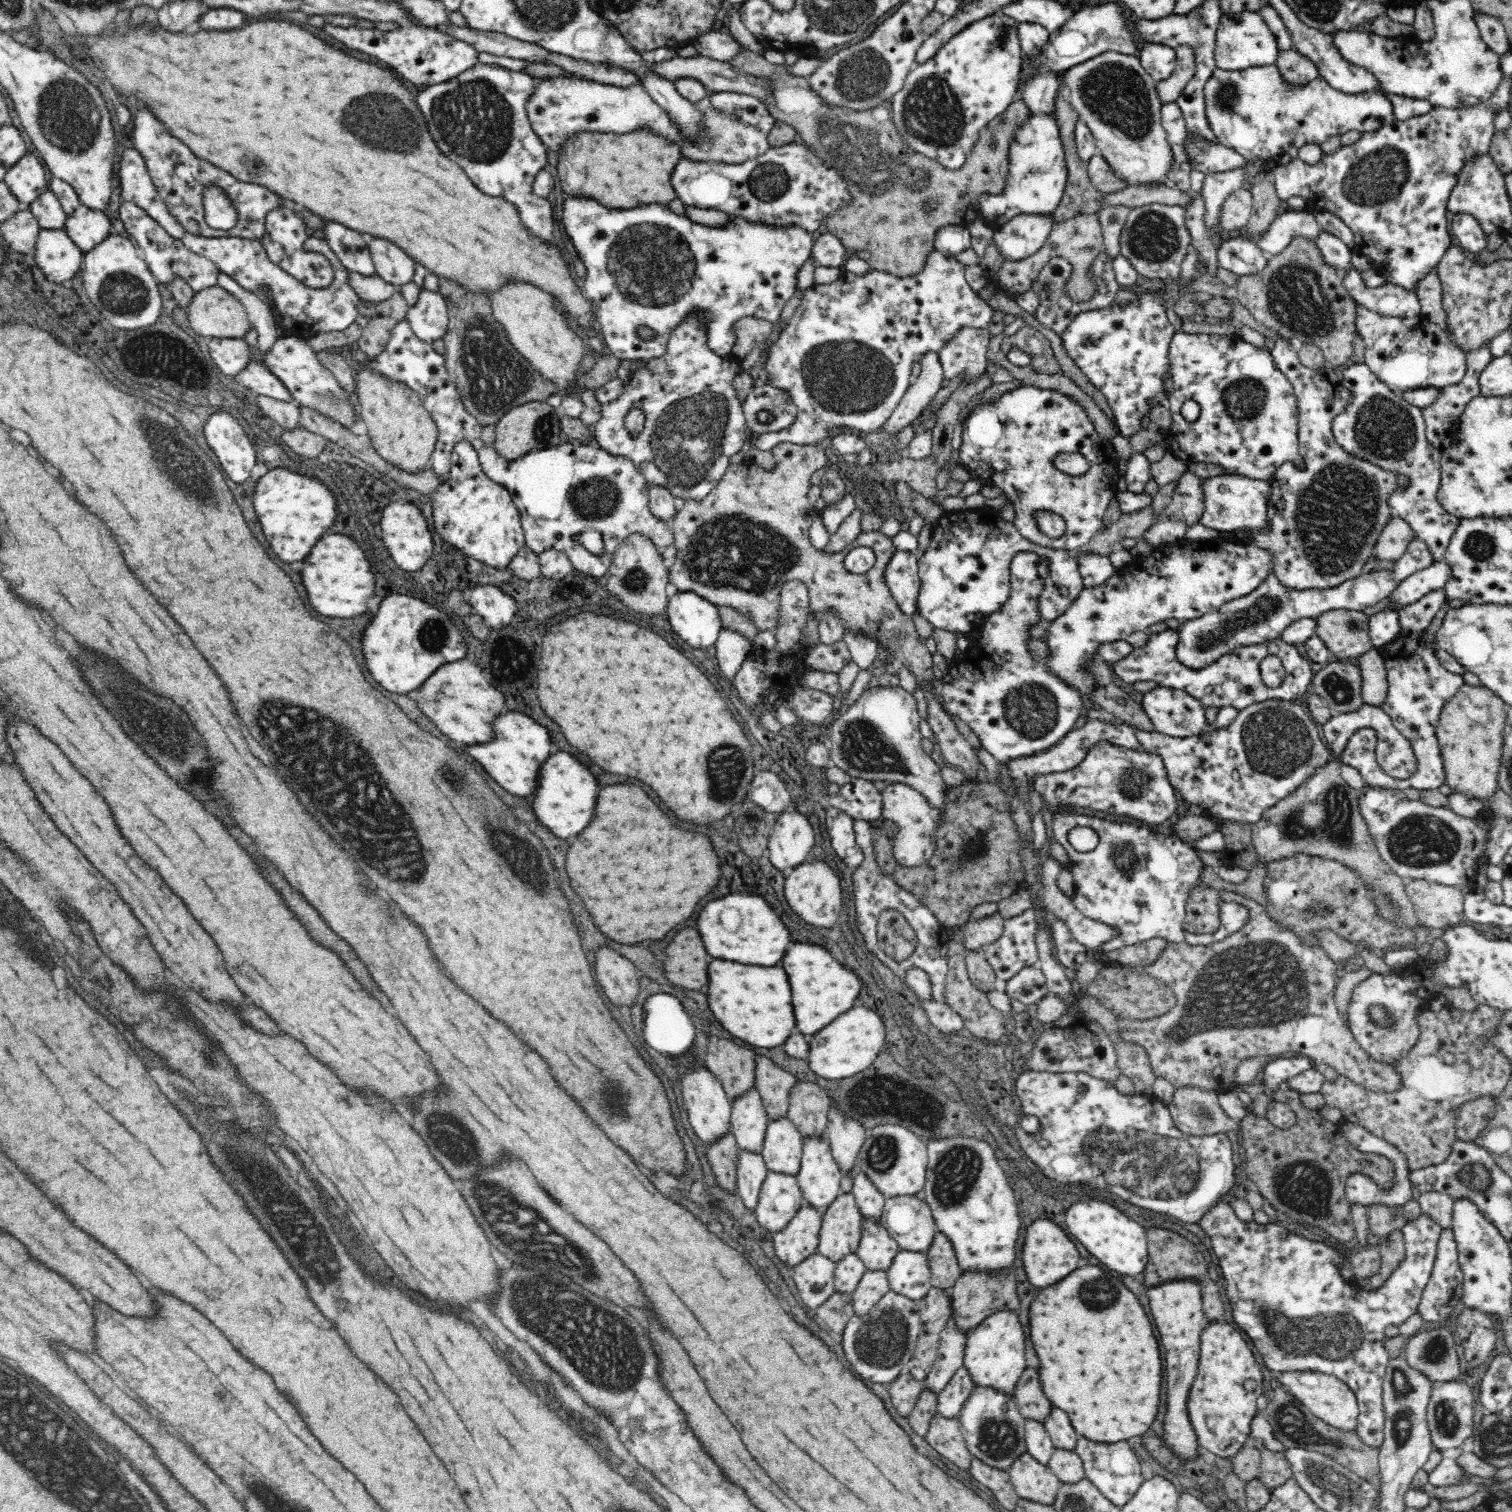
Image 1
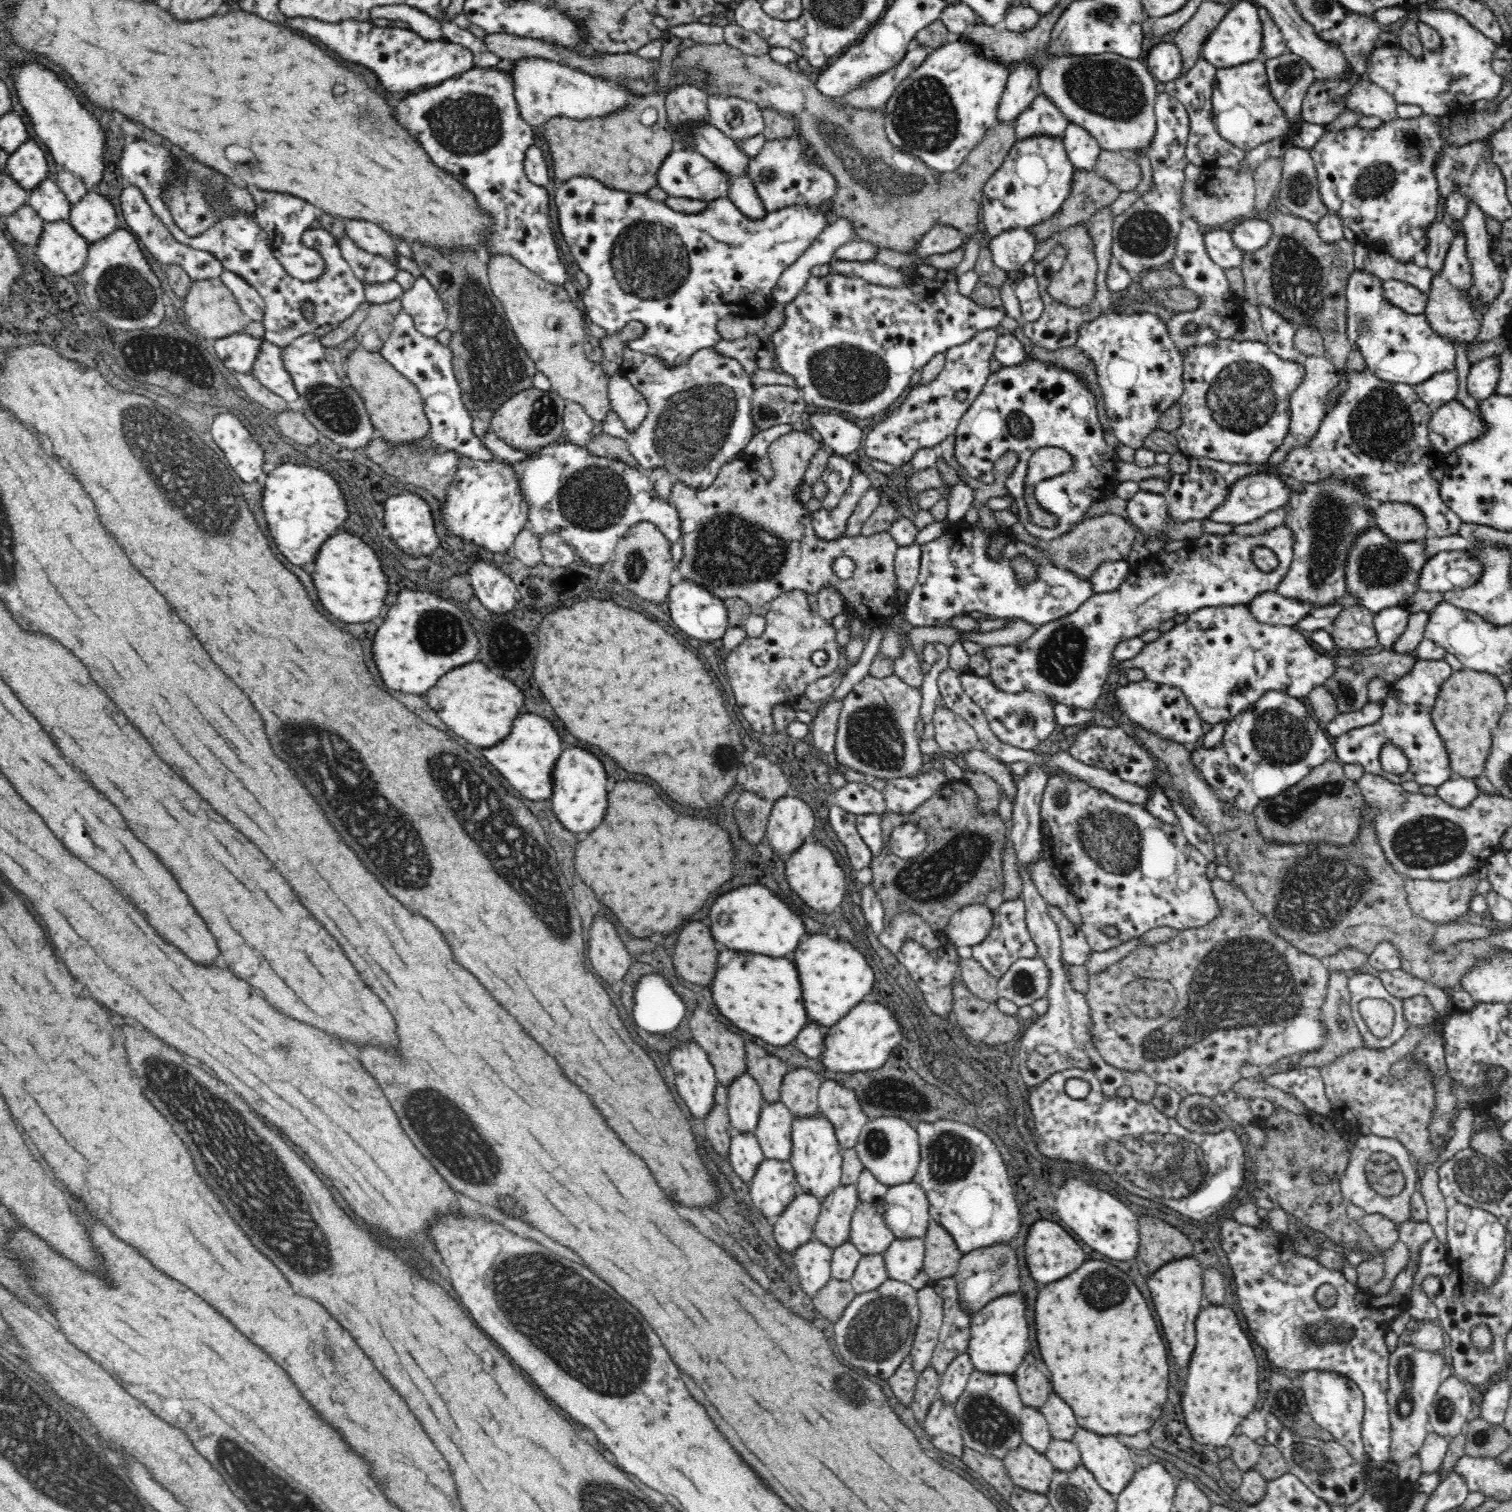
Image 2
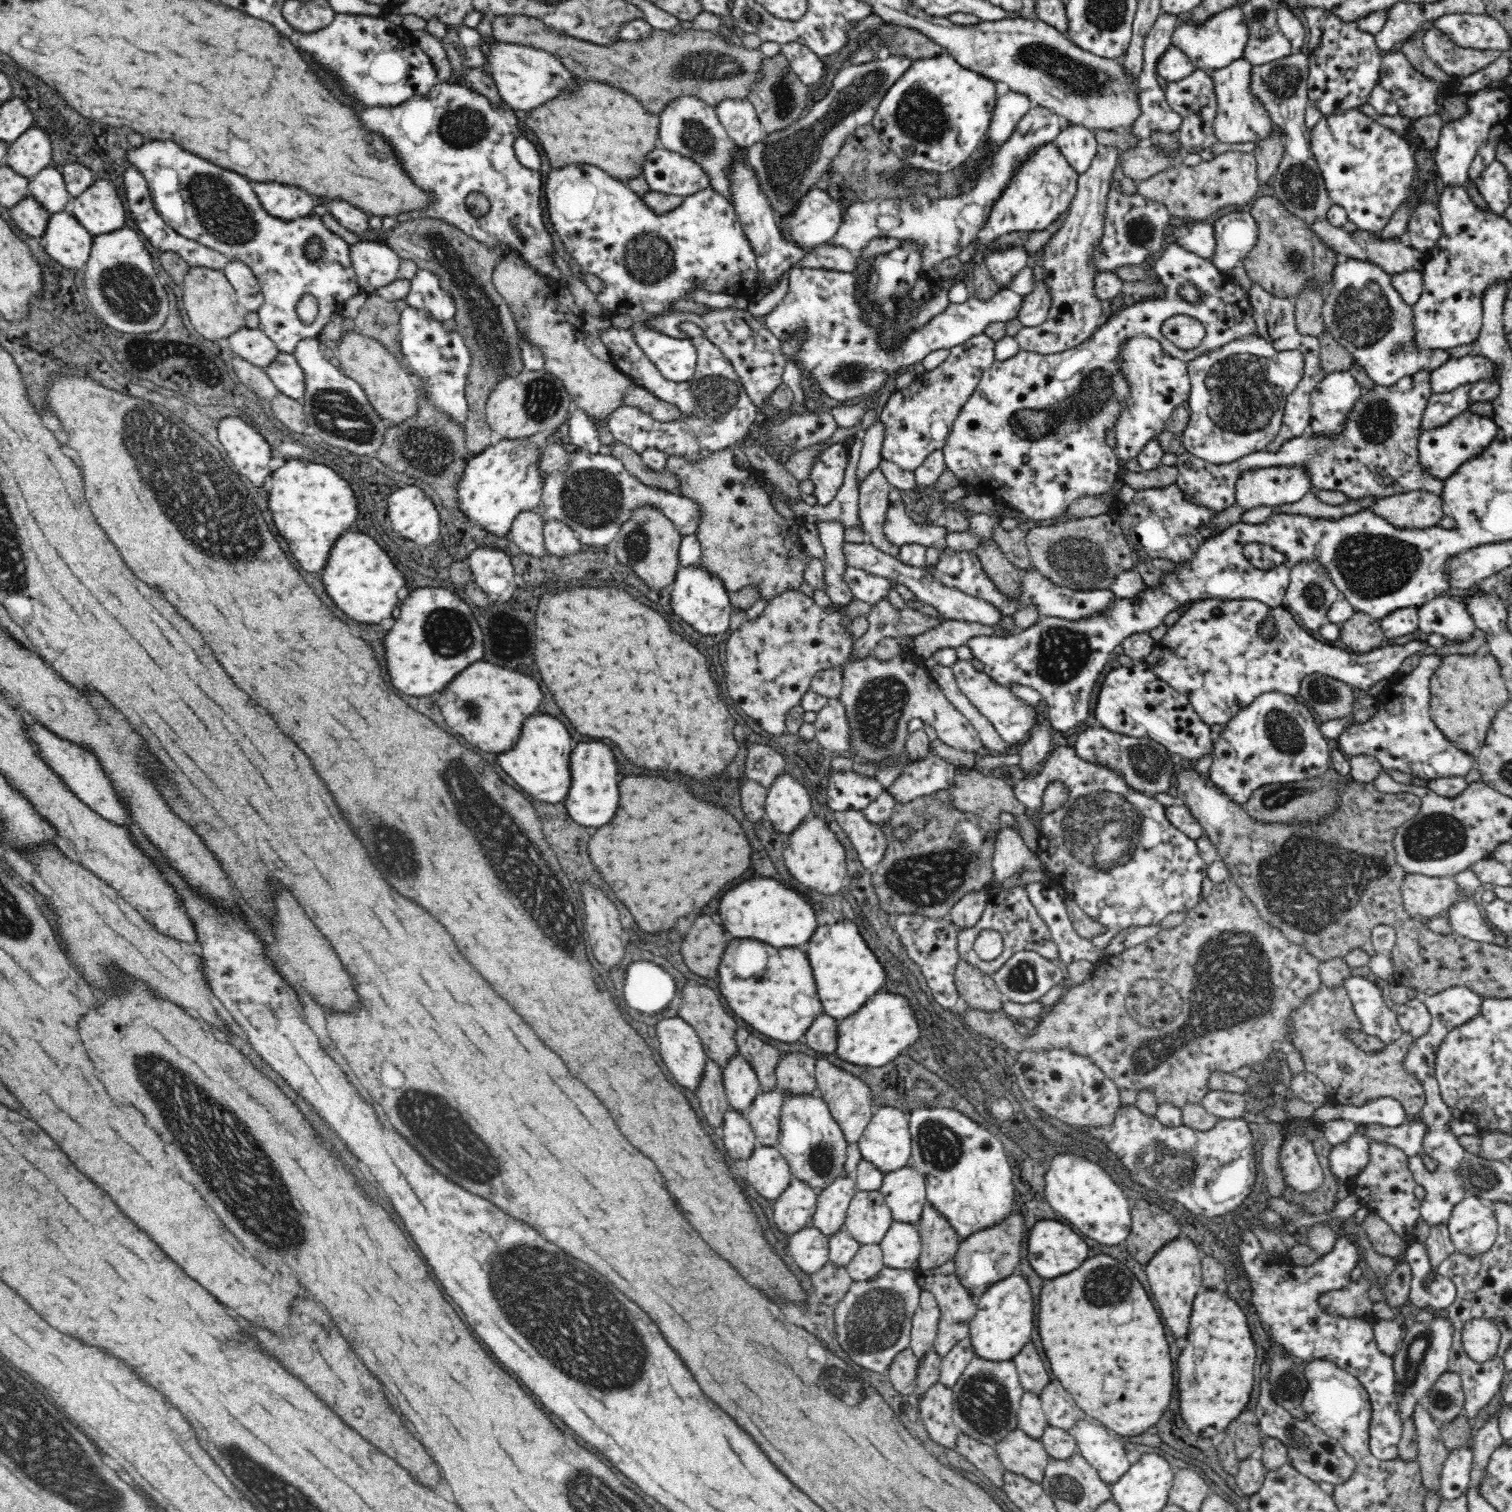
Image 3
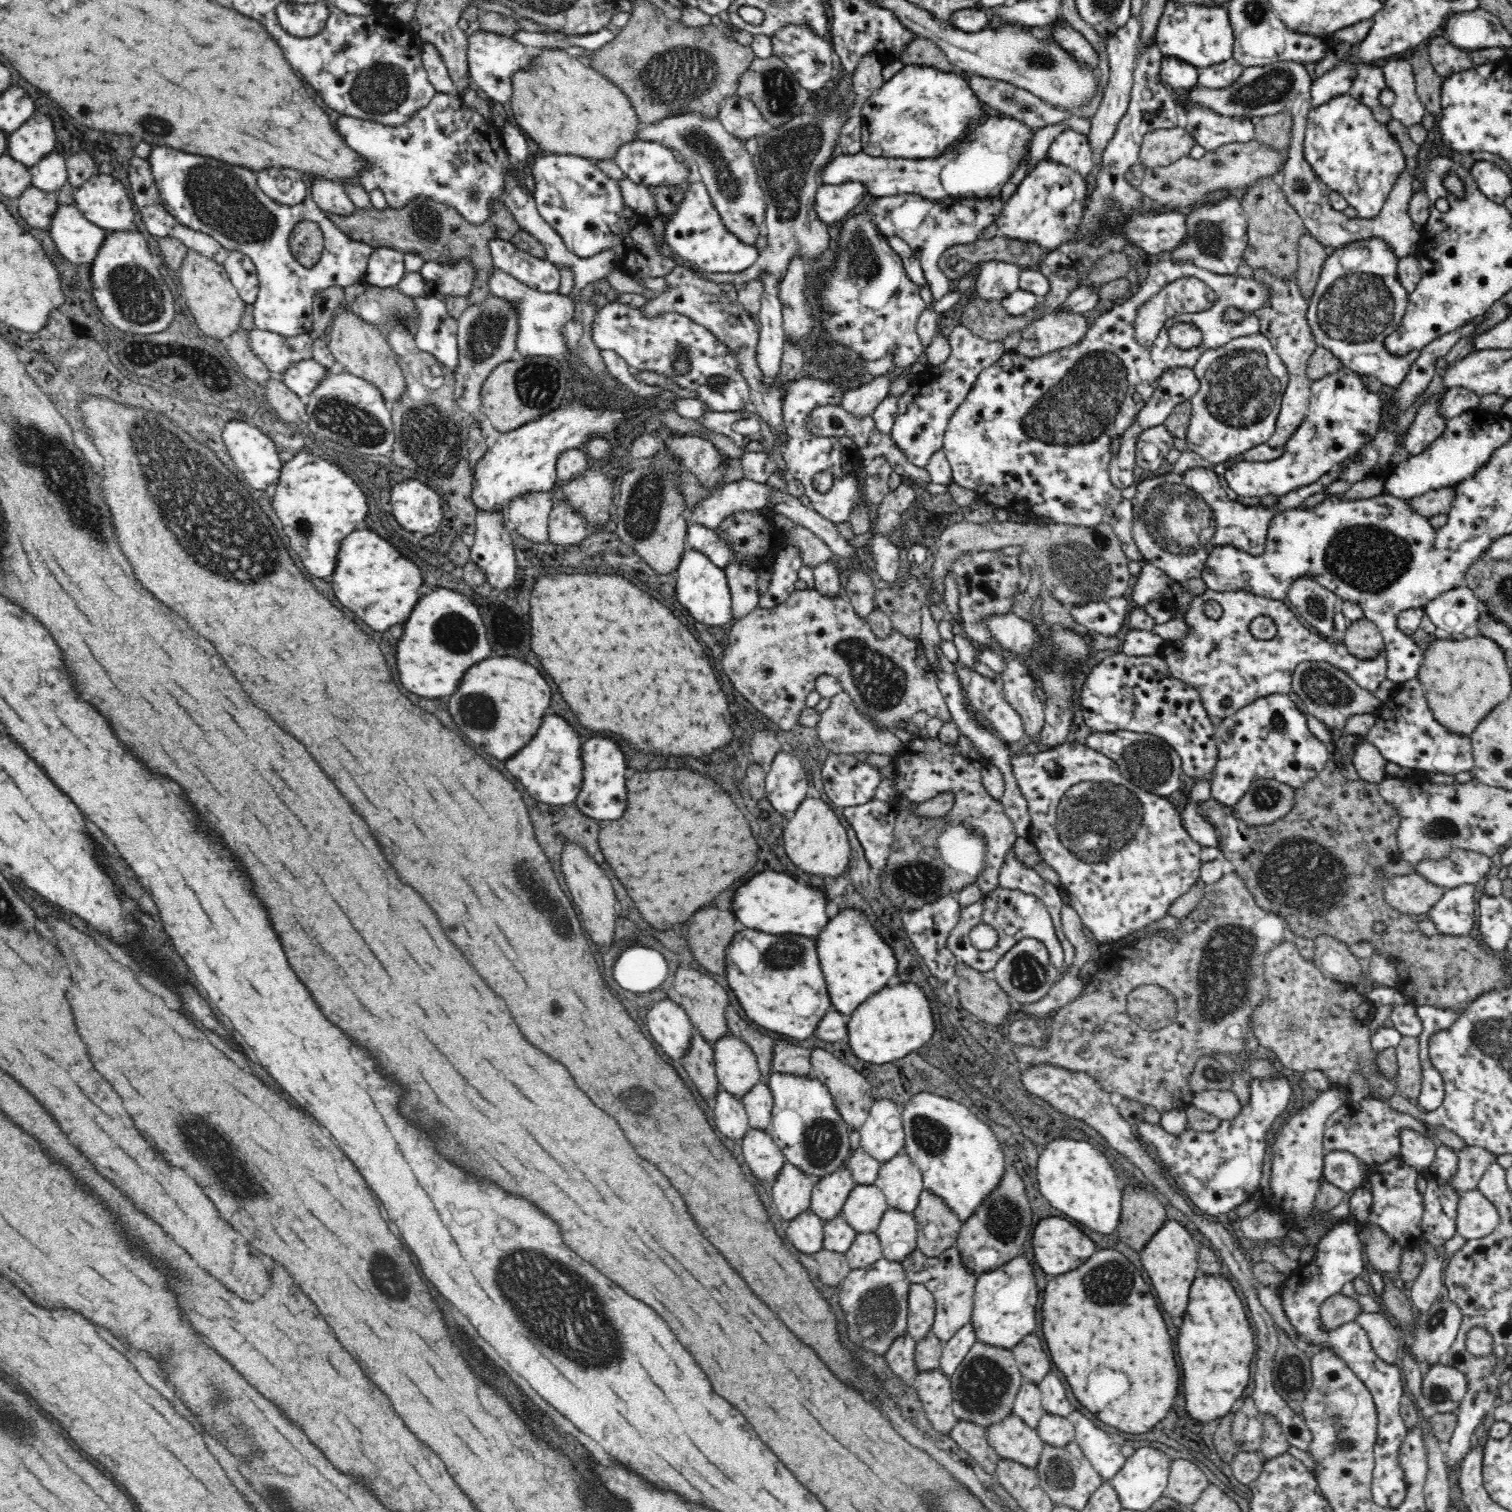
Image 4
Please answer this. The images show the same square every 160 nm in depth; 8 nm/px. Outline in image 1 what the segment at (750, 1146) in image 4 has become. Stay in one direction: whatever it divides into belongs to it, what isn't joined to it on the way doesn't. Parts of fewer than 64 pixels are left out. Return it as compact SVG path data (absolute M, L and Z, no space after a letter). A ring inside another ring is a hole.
M768 1171L766 1178L755 1214L759 1226L774 1234L787 1227L804 1200L797 1177Z

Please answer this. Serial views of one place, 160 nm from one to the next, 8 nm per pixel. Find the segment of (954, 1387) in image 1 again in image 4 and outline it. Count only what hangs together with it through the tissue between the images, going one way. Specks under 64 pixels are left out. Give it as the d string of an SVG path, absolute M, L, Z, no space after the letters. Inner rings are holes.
M972 1324L956 1332L948 1342L943 1344L939 1370L950 1378L976 1341Z

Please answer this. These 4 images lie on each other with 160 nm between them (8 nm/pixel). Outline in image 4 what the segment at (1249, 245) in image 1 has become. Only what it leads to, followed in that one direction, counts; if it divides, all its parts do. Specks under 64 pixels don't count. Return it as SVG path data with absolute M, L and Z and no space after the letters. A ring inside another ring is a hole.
M1176 211L1136 213L1124 226L1125 236L1151 257L1170 254L1187 241L1187 220Z

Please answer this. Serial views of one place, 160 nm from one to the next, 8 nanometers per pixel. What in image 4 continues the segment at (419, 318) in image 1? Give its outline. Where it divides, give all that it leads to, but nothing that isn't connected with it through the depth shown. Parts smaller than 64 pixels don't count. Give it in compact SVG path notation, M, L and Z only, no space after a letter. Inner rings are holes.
M438 261L425 262L419 270L424 279L424 294L444 301L448 297L466 297L474 280L472 261L444 265Z

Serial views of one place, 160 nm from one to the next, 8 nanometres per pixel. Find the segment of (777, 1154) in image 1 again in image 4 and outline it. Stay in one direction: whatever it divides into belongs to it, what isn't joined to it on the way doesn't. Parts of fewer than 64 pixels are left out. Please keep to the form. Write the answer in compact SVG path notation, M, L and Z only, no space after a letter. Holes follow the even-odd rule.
M764 1082L751 1088L741 1100L749 1116L749 1127L764 1131L772 1116L774 1097L770 1088Z

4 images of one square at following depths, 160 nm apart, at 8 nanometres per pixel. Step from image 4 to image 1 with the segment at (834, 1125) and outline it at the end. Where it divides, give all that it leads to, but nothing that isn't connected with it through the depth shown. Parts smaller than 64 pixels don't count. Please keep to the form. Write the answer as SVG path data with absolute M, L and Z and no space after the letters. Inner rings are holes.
M803 1138L803 1153L797 1181L804 1203L824 1213L840 1196L842 1173L826 1139Z

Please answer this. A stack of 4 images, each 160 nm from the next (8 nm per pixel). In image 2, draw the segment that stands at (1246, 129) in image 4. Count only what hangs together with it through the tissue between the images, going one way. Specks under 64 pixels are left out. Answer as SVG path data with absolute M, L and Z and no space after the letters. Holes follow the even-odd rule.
M1198 58L1197 63L1183 76L1161 85L1161 90L1178 99L1186 108L1189 116L1189 139L1186 143L1185 153L1190 163L1203 167L1234 167L1246 151L1236 148L1224 140L1216 130L1213 121L1213 107L1211 102L1212 88L1217 68L1205 58Z

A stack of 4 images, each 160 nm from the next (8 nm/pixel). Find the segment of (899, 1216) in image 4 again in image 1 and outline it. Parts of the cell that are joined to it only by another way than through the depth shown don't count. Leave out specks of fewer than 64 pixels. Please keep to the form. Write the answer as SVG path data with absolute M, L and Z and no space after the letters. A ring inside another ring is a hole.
M901 1250L896 1254L886 1274L892 1292L913 1301L919 1301L927 1296L928 1288L920 1288L930 1286L932 1279L925 1253Z

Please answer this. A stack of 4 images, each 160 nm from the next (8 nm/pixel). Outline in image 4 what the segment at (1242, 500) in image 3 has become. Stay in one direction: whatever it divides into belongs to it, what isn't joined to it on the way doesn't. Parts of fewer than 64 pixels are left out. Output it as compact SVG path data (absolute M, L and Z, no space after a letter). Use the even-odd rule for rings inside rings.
M1347 367L1312 382L1309 409L1302 424L1294 431L1292 438L1285 443L1286 452L1284 452L1284 456L1268 462L1242 461L1234 464L1225 472L1228 486L1237 496L1261 498L1267 494L1281 497L1315 483L1321 476L1330 473L1344 460L1352 457L1364 444L1372 440L1374 434L1376 434L1376 428L1380 424L1380 418L1382 418L1385 393L1386 391L1381 393L1369 392L1366 388L1365 378Z

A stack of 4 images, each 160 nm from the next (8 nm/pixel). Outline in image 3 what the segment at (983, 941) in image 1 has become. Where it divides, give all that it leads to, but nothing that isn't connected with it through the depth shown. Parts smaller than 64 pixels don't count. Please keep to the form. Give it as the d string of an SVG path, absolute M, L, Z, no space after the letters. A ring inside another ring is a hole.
M986 890L965 894L948 914L948 918L961 930L970 930L981 919L981 914L988 902Z

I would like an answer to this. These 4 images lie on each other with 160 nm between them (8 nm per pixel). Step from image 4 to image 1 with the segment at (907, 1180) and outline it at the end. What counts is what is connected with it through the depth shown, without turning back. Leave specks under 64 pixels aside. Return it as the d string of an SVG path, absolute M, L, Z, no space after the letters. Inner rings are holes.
M916 1195L895 1196L894 1198L885 1199L880 1221L888 1234L896 1240L901 1250L910 1252L923 1252L926 1254L937 1233L936 1223L928 1203L920 1201Z

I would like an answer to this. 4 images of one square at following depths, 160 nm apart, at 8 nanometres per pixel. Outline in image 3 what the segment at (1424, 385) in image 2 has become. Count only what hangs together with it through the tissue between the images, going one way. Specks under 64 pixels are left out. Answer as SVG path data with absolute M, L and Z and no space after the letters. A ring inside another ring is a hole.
M1479 354L1466 358L1451 358L1429 374L1432 394L1444 394L1464 384L1474 385L1480 380L1492 381L1497 377L1497 367Z

